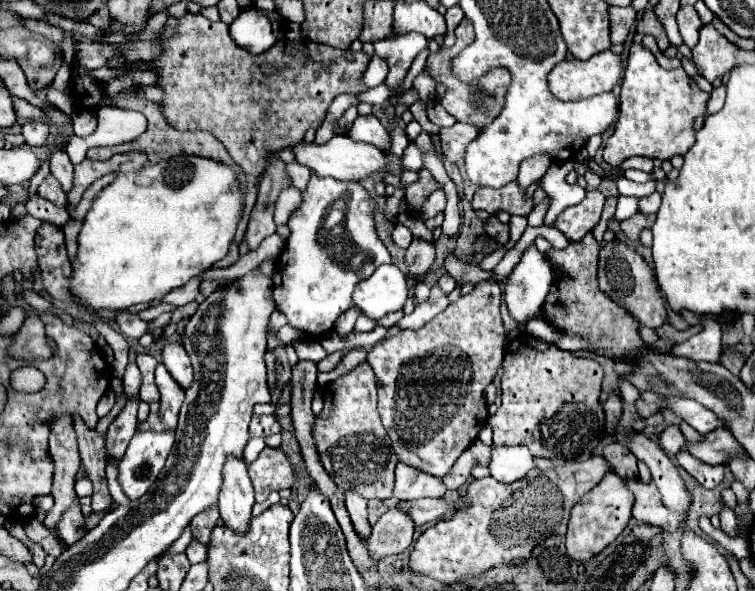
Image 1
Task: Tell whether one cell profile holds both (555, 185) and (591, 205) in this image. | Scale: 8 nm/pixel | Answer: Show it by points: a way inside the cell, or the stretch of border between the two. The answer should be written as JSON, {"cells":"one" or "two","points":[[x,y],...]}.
{"cells":"two","points":[[554,226],[556,218],[558,218],[560,212],[563,212],[569,205],[573,206],[574,204],[580,203],[586,197],[586,192],[588,191]]}

